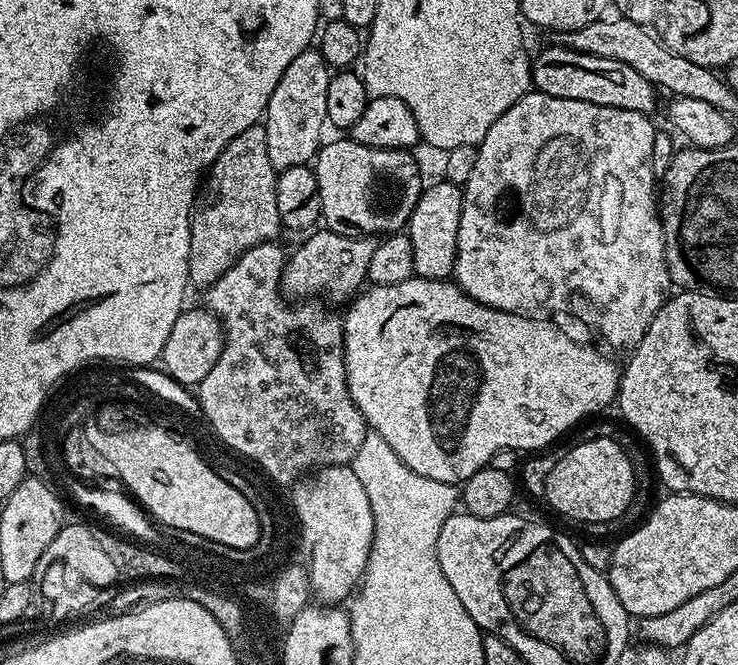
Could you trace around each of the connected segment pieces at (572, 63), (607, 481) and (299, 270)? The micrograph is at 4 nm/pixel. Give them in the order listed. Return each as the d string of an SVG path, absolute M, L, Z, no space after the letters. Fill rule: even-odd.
M563 46L544 48L537 56L535 53L532 60L532 88L554 98L574 98L594 102L598 106L645 114L652 114L655 110L658 95L656 85L642 78L634 66L626 66L626 62L613 62L610 58L598 58L594 54L582 54Z
M608 436L584 440L565 451L546 478L543 499L560 516L581 520L584 524L608 524L616 520L632 504L636 496L636 468L628 452Z
M316 230L301 240L304 241L293 252L287 253L280 275L281 292L292 298L312 298L315 292L328 292L327 299L332 301L342 300L346 296L355 297L365 287L377 237L343 236L337 232Z

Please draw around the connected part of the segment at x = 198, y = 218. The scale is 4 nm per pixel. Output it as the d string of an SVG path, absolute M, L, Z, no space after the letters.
M263 123L242 130L242 134L230 141L222 154L218 154L206 173L207 179L203 181L192 213L188 278L195 287L197 284L200 290L207 290L214 282L218 282L218 278L222 278L222 274L226 274L226 270L230 270L240 253L277 239L276 235L282 232L276 201L277 175L276 169L270 166L270 154L266 154L266 130Z

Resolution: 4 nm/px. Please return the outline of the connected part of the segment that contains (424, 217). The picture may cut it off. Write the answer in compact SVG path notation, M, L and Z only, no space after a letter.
M437 179L437 184L432 184L423 189L408 219L406 233L413 246L413 270L415 275L427 280L447 280L453 275L456 266L456 243L458 242L458 218L462 214L462 198L464 193L461 185L451 184L449 180Z

